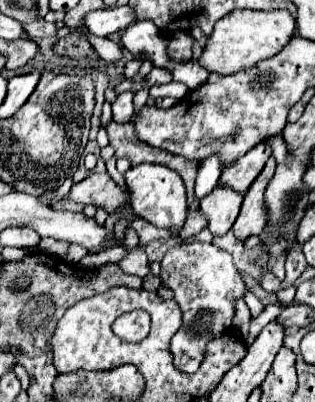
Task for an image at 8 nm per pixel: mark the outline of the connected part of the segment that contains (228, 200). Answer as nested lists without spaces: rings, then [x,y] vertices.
[[[215,186],[205,198],[199,200],[203,216],[209,220],[209,230],[213,236],[223,236],[231,230],[239,210],[243,194],[237,194],[229,186]]]

